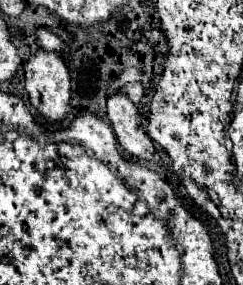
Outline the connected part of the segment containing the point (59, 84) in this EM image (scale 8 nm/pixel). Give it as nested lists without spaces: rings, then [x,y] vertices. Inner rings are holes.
[[[37,51],[25,63],[25,89],[31,105],[49,121],[61,121],[69,111],[71,85],[59,51]]]

